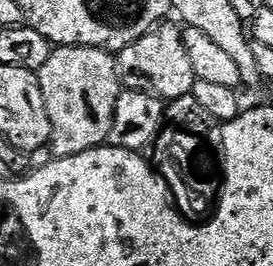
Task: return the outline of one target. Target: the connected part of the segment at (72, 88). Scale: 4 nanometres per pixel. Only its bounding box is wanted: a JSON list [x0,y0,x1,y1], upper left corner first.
[36,45,123,158]

